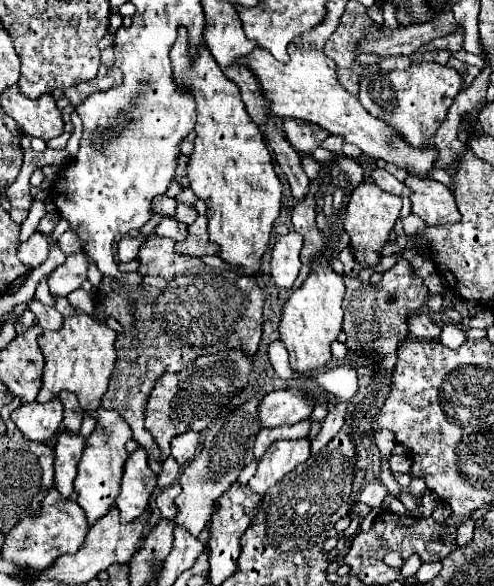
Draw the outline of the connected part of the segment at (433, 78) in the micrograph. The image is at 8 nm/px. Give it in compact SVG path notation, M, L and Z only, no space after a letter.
M419 63L403 71L377 71L363 75L359 101L377 119L393 127L411 147L427 147L443 123L447 109L463 87L461 75L439 63Z

